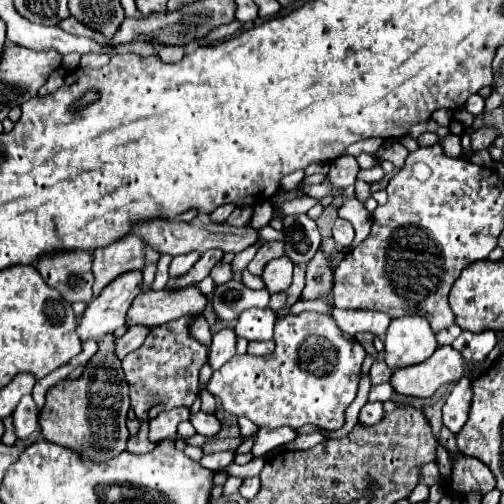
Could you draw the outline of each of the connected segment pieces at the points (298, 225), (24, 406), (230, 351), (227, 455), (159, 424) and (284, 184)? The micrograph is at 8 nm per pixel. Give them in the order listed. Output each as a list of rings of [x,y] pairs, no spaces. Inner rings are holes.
[[[308,215],[284,217],[284,243],[286,255],[296,265],[306,265],[320,245],[320,233],[316,223]]]
[[[28,395],[14,409],[14,429],[20,439],[26,439],[36,427],[38,427],[38,407],[32,395]]]
[[[222,329],[222,331],[214,333],[212,345],[210,345],[210,357],[208,357],[212,371],[218,371],[234,355],[236,355],[236,335],[234,335],[234,331]]]
[[[222,451],[222,453],[204,455],[204,457],[200,459],[200,465],[202,465],[204,469],[218,471],[218,469],[222,469],[222,467],[230,465],[230,463],[232,463],[232,459],[234,459],[234,453],[232,453],[232,451]]]
[[[172,409],[168,413],[160,413],[160,417],[156,417],[148,423],[148,429],[150,429],[148,439],[150,441],[162,441],[166,437],[176,435],[176,427],[184,419],[190,419],[188,409]]]
[[[294,171],[294,173],[286,175],[284,181],[280,181],[280,187],[282,187],[282,191],[292,191],[292,189],[296,189],[296,185],[298,185],[302,179],[304,179],[304,171]]]

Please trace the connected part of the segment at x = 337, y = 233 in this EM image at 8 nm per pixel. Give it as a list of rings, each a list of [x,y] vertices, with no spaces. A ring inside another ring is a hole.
[[[336,219],[334,227],[332,227],[332,237],[338,247],[348,247],[354,239],[354,229],[346,219]]]

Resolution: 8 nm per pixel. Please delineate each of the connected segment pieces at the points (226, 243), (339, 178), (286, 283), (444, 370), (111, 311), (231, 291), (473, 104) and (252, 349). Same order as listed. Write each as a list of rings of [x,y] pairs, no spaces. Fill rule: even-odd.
[[[198,215],[194,217],[190,223],[182,223],[182,221],[146,221],[146,223],[138,223],[134,225],[134,233],[138,237],[142,237],[146,241],[146,245],[154,247],[160,253],[168,253],[168,255],[184,255],[190,251],[198,251],[204,253],[206,249],[222,249],[224,253],[240,253],[246,247],[254,245],[260,241],[260,235],[256,229],[252,227],[232,227],[228,223],[212,223],[208,219],[208,215]]]
[[[338,157],[330,163],[330,171],[328,171],[328,183],[330,183],[330,195],[336,197],[342,189],[350,187],[356,183],[356,173],[358,173],[358,165],[354,157]]]
[[[278,257],[278,259],[272,259],[266,269],[264,269],[264,283],[266,283],[266,289],[270,293],[278,293],[278,291],[286,291],[292,283],[292,269],[294,269],[294,263],[288,261],[288,257]]]
[[[444,345],[418,365],[394,369],[388,383],[400,395],[432,397],[440,385],[456,383],[462,377],[466,377],[466,371],[460,353],[452,351],[450,345]]]
[[[124,273],[124,277],[116,277],[112,285],[106,285],[96,301],[90,301],[84,317],[80,321],[78,333],[80,339],[96,339],[116,331],[124,325],[126,311],[130,309],[134,297],[140,293],[142,273]]]
[[[228,281],[226,289],[224,289],[224,285],[214,287],[210,305],[220,319],[232,321],[244,309],[268,307],[268,299],[270,299],[270,293],[266,289],[252,291],[244,285],[236,285],[236,281]]]
[[[470,95],[466,101],[466,111],[472,115],[480,115],[484,111],[484,99],[480,95]]]
[[[250,341],[248,353],[250,355],[268,355],[274,349],[274,341]]]

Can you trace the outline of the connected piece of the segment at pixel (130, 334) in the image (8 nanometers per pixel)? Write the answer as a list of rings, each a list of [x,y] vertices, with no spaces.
[[[136,325],[136,327],[128,329],[122,337],[118,337],[118,339],[116,339],[114,355],[122,361],[128,353],[136,351],[136,349],[144,343],[144,339],[146,339],[146,335],[148,335],[148,333],[150,333],[150,329],[144,329],[142,325]]]

